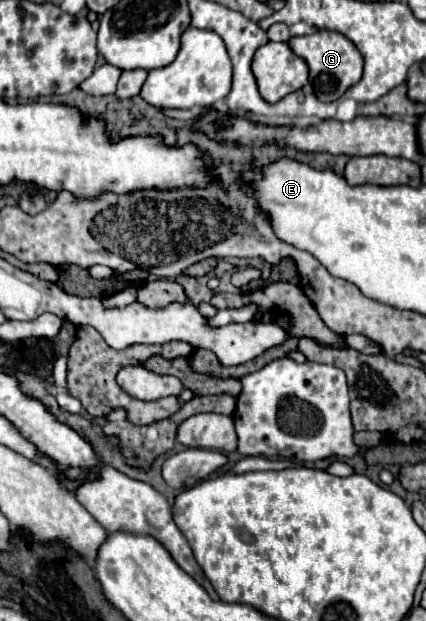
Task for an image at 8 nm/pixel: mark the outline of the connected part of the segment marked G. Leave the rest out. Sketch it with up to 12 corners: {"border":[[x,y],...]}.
{"border":[[342,34],[290,38],[322,102],[362,78],[362,56]]}

